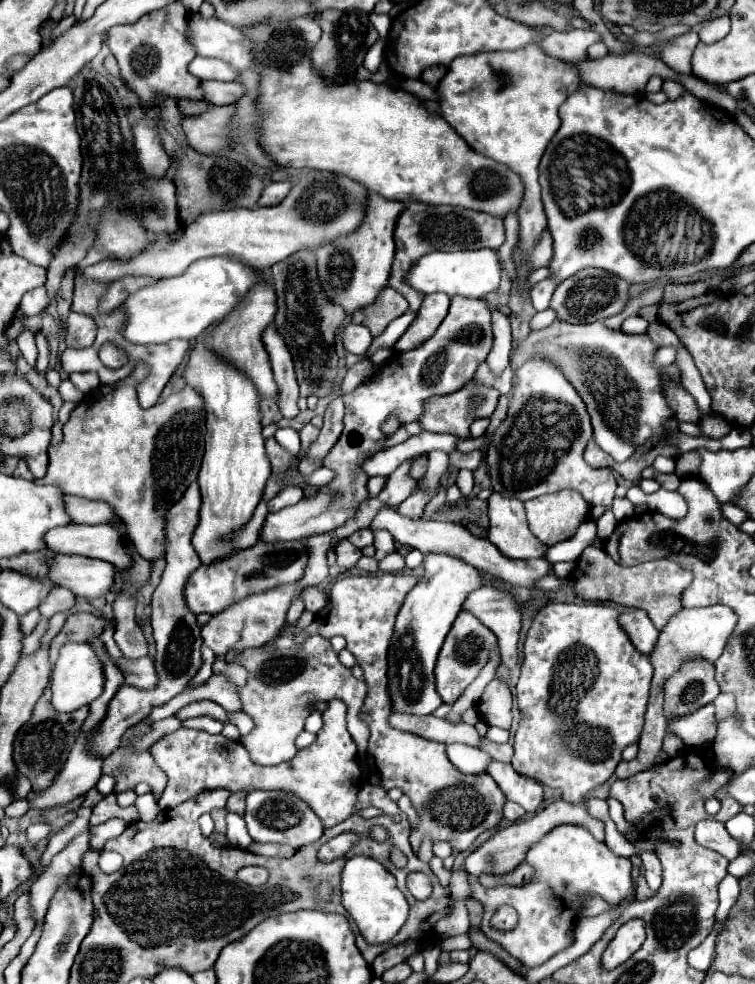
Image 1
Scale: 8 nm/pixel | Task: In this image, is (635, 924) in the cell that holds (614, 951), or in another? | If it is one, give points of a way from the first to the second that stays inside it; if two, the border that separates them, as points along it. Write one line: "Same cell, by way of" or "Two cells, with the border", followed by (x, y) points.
Same cell, by way of (626, 938)

